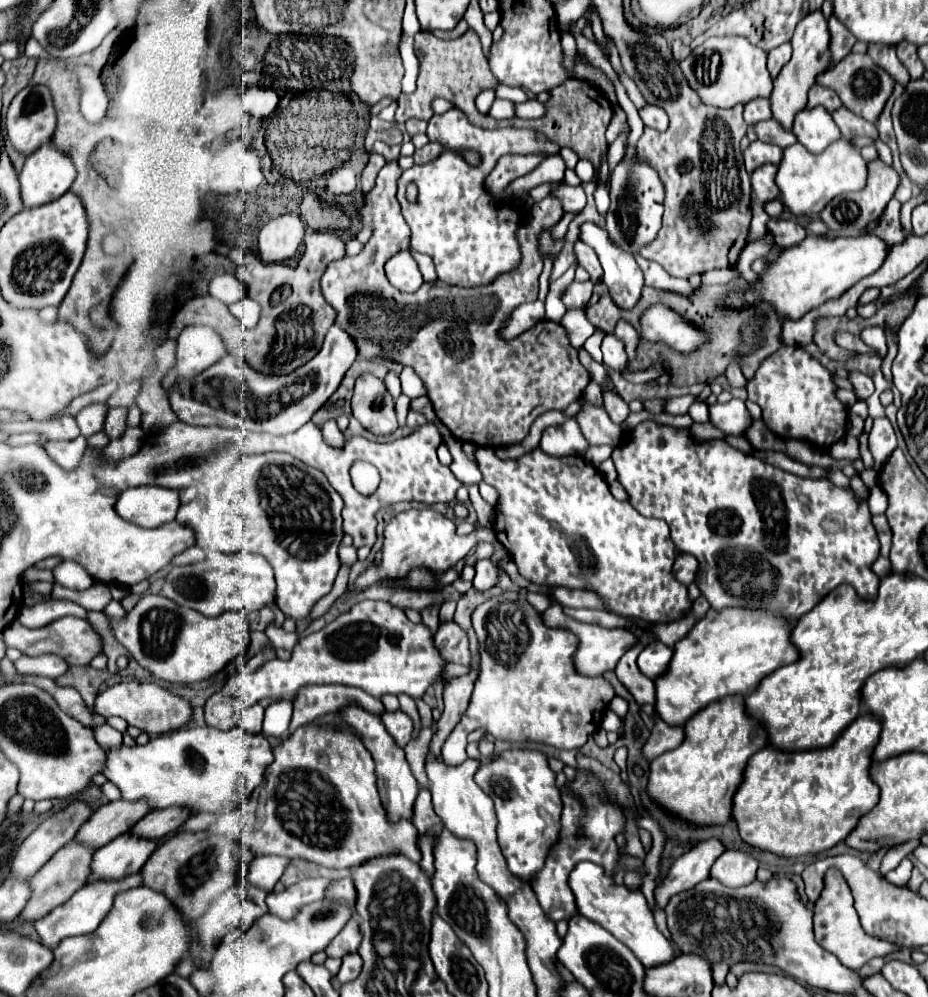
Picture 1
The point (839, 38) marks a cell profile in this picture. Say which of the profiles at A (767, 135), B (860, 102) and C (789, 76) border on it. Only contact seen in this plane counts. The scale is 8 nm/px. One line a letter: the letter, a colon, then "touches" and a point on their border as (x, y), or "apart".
A: apart
B: touches (841, 59)
C: touches (829, 42)

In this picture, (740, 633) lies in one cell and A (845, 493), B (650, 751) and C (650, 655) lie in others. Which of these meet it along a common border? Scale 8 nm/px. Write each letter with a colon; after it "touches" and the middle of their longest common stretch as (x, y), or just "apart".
A: touches (754, 609)
B: touches (667, 722)
C: touches (667, 665)

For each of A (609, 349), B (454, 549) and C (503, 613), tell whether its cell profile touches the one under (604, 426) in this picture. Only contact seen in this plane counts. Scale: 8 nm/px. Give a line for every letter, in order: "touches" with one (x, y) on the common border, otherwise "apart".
A: apart
B: apart
C: apart

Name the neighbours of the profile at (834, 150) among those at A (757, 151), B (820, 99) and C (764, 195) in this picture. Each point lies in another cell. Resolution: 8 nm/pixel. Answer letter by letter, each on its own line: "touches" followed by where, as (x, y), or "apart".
A: touches (782, 157)
B: apart
C: touches (775, 182)

